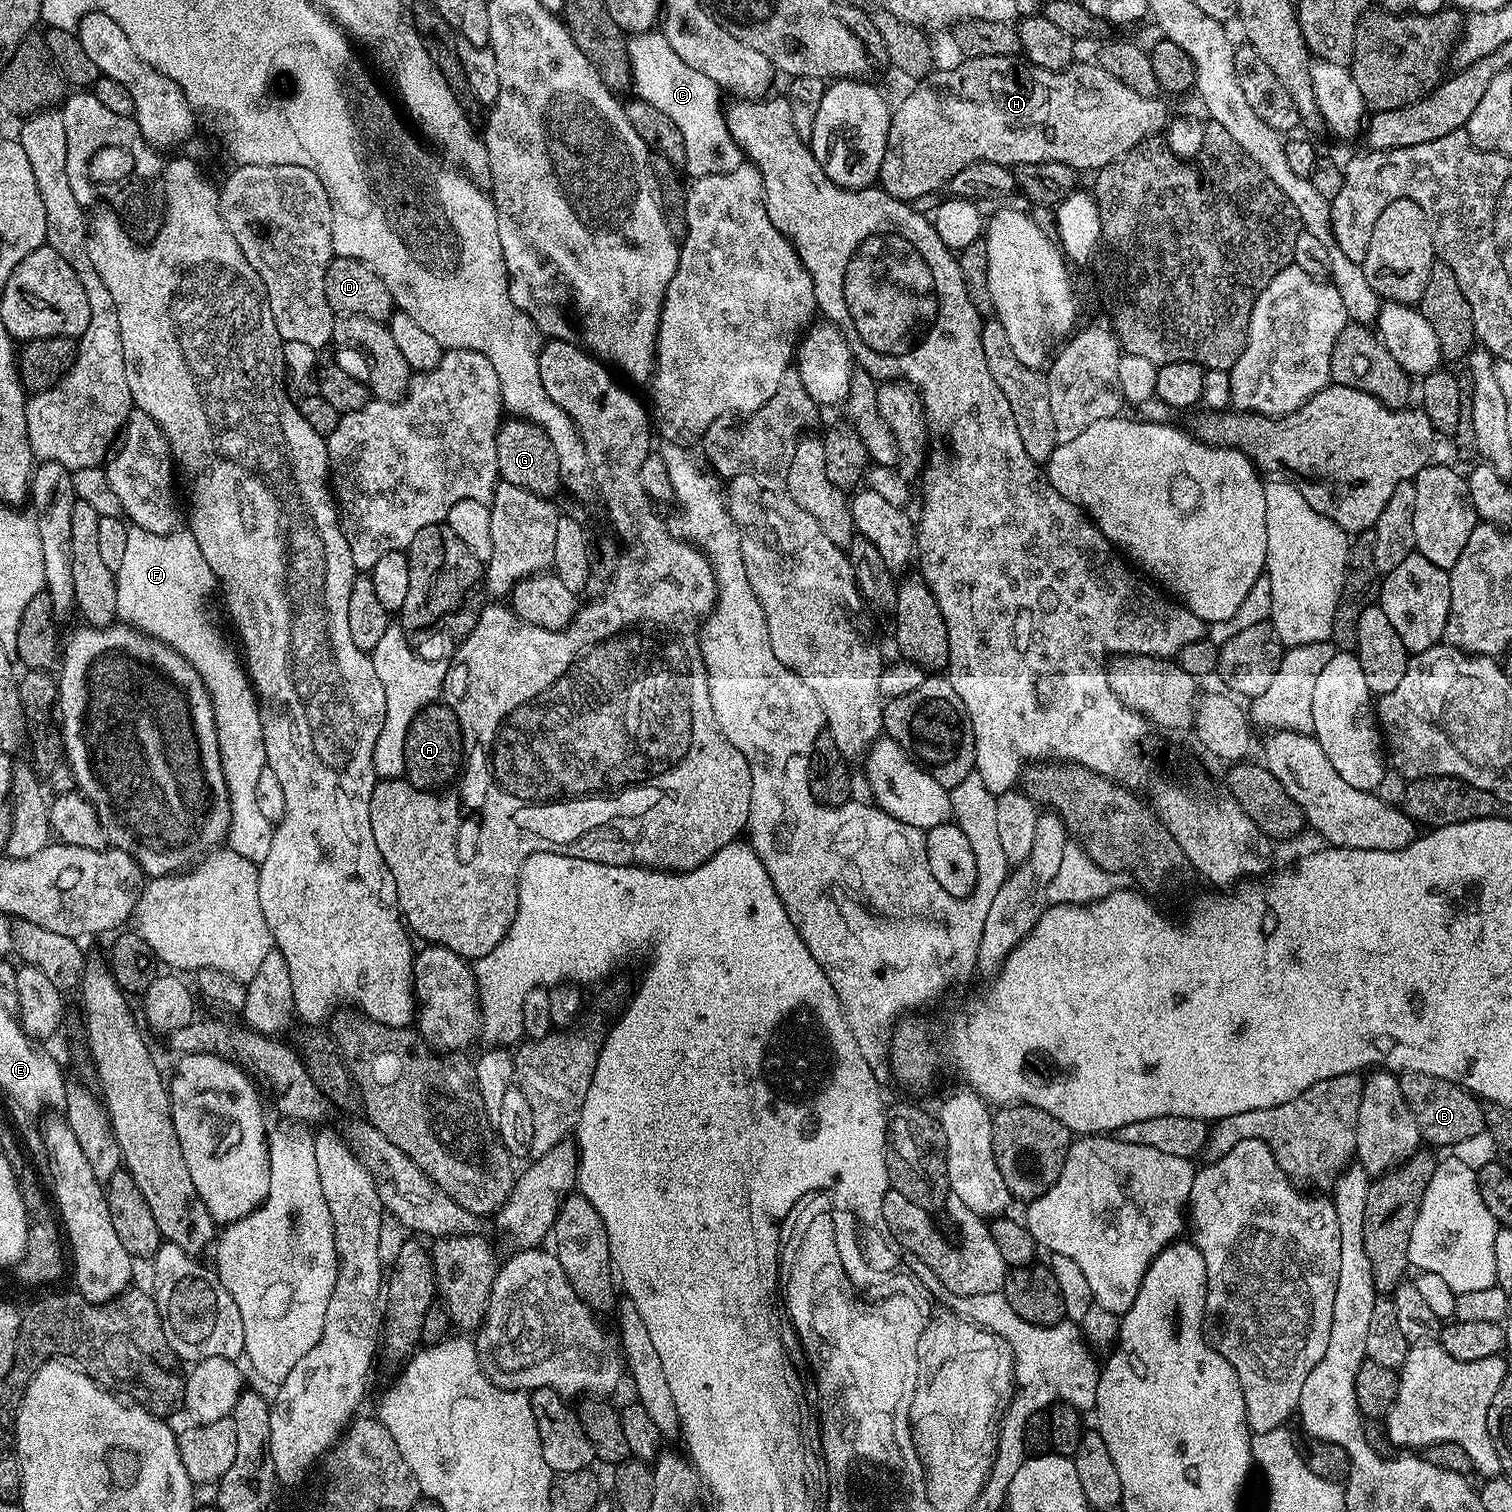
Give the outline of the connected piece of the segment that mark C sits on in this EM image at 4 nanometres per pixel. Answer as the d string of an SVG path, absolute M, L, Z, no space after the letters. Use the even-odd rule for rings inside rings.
M653 30L651 32L638 32L627 37L628 42L628 67L632 72L632 80L636 83L635 95L641 100L650 102L657 110L662 110L678 130L682 130L682 142L686 142L686 158L684 159L683 171L689 172L689 177L709 176L710 174L726 174L738 170L745 163L746 157L734 142L734 138L728 129L728 117L725 105L720 105L722 89L706 74L694 70L694 66L688 66L674 50L670 50L670 44L666 42L663 31Z

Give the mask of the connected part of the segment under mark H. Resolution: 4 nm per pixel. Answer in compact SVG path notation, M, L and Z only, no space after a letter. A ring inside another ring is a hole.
M974 56L961 59L961 61L957 68L948 68L945 72L939 72L939 70L929 72L927 76L923 77L922 82L917 83L920 84L917 88L910 89L901 98L900 105L897 108L895 105L891 109L892 121L888 131L888 149L882 158L882 166L878 177L879 187L883 188L886 194L890 194L899 200L917 202L916 200L922 199L923 196L938 191L940 187L943 189L963 167L980 161L1005 166L1058 162L1075 168L1077 173L1084 174L1088 171L1091 173L1093 170L1099 170L1105 168L1108 164L1112 164L1121 156L1132 151L1133 148L1140 147L1149 138L1155 137L1152 136L1155 132L1163 133L1170 120L1170 111L1168 112L1167 106L1160 101L1160 98L1143 96L1137 94L1135 90L1130 90L1130 86L1118 82L1118 78L1114 78L1114 74L1110 74L1099 62L1092 62L1092 64L1073 62L1067 68L1062 69L1061 72L1055 72L1054 70L1046 70L1037 64L1030 64L1027 59L1017 58L1016 56Z

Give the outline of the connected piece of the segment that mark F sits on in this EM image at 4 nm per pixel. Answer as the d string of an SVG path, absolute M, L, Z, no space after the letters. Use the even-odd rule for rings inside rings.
M135 526L129 527L122 566L118 566L115 574L118 590L116 614L119 623L128 624L170 646L182 658L186 658L186 662L190 662L194 670L198 670L206 686L208 696L212 700L214 722L218 730L218 750L222 758L222 774L226 778L226 790L230 798L232 824L226 830L226 844L231 852L242 854L242 858L258 866L266 858L266 853L270 851L270 838L274 831L273 824L266 818L262 818L262 810L258 802L254 802L258 794L258 777L262 774L268 759L262 738L260 706L256 693L252 690L241 661L237 655L235 658L231 650L224 645L219 630L212 626L207 614L204 613L204 596L210 595L217 587L216 575L212 573L210 566L206 566L206 558L202 558L202 550L198 550L198 542L194 542L191 531L177 530L165 536L159 536Z

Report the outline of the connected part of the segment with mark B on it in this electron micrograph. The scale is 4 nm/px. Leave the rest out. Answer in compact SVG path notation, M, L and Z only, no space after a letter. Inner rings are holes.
M1421 1072L1399 1073L1402 1096L1414 1114L1414 1122L1418 1122L1420 1135L1432 1144L1454 1144L1485 1131L1485 1105L1477 1097L1458 1086L1454 1082L1446 1082L1446 1078Z

